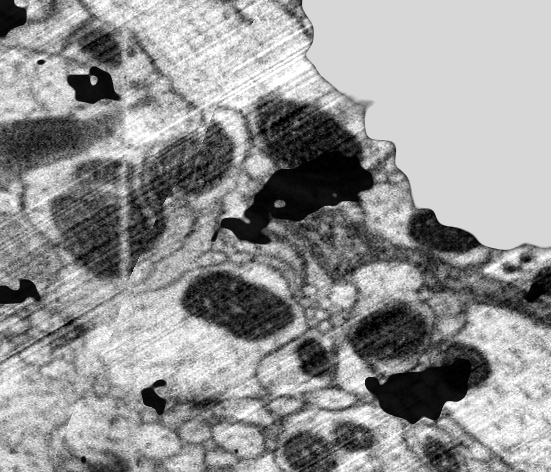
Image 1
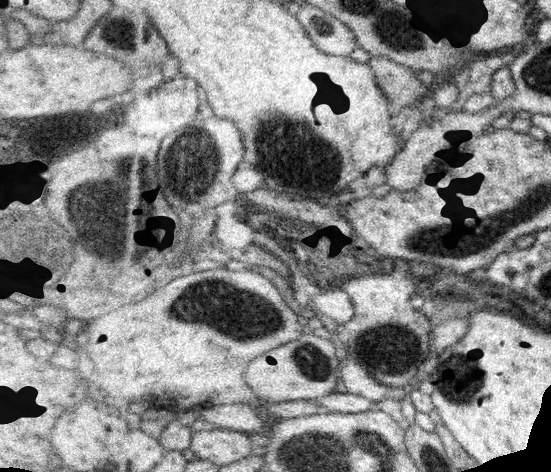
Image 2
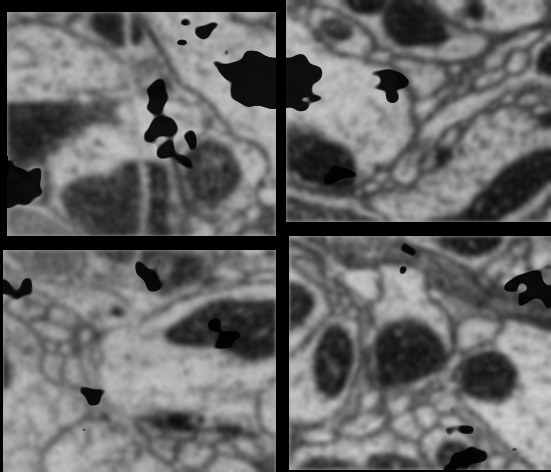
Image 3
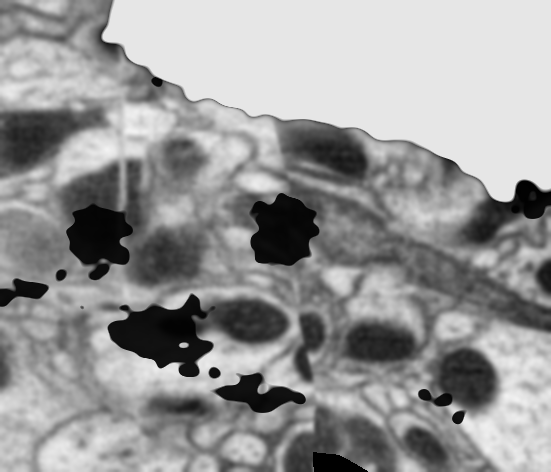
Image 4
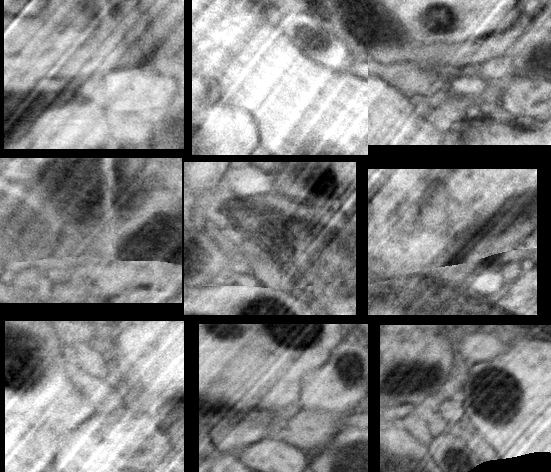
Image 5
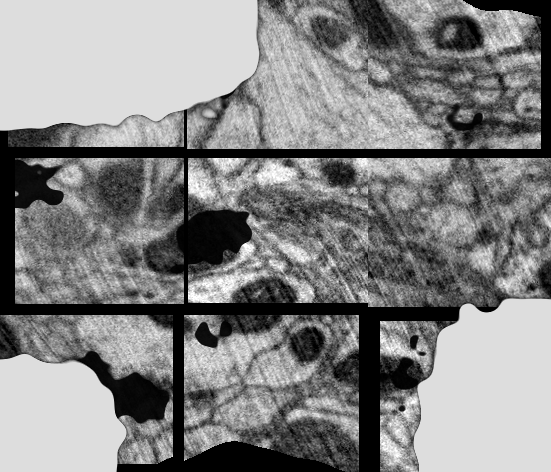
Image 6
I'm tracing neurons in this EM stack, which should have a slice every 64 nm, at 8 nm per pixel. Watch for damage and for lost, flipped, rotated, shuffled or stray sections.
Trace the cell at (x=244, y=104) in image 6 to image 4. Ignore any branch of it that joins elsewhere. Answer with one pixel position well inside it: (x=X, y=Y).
(x=198, y=159)

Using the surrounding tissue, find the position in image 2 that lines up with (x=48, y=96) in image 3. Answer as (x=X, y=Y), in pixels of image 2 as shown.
(x=64, y=107)

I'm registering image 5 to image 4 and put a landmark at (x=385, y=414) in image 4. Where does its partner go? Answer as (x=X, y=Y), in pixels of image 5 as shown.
(x=426, y=441)

